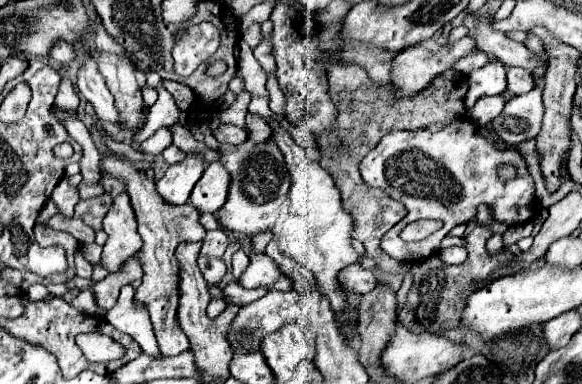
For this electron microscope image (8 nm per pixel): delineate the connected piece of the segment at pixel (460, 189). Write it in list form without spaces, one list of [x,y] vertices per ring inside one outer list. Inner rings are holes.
[[[459,116],[457,120],[453,120],[451,124],[443,126],[439,132],[431,132],[431,130],[403,130],[403,132],[389,132],[385,134],[377,148],[373,148],[359,164],[361,170],[361,178],[365,180],[365,184],[369,186],[377,186],[381,190],[385,190],[391,198],[399,200],[405,204],[407,208],[407,216],[395,224],[383,238],[381,238],[381,250],[385,254],[389,254],[395,260],[401,262],[419,262],[427,256],[431,256],[433,252],[437,252],[441,240],[459,224],[467,224],[471,218],[477,216],[477,208],[479,204],[487,204],[493,212],[493,218],[497,222],[503,222],[507,226],[515,226],[515,224],[525,224],[533,218],[535,214],[535,188],[533,188],[533,178],[529,176],[529,170],[525,166],[525,158],[515,150],[497,150],[495,144],[491,140],[487,140],[485,136],[481,136],[473,124],[471,118],[467,116]],[[511,162],[517,168],[517,178],[511,182],[497,182],[497,166]],[[421,218],[439,218],[443,220],[443,228],[441,232],[431,234],[429,238],[421,240],[421,242],[403,242],[401,240],[401,230],[413,222],[413,220],[421,220]]]

